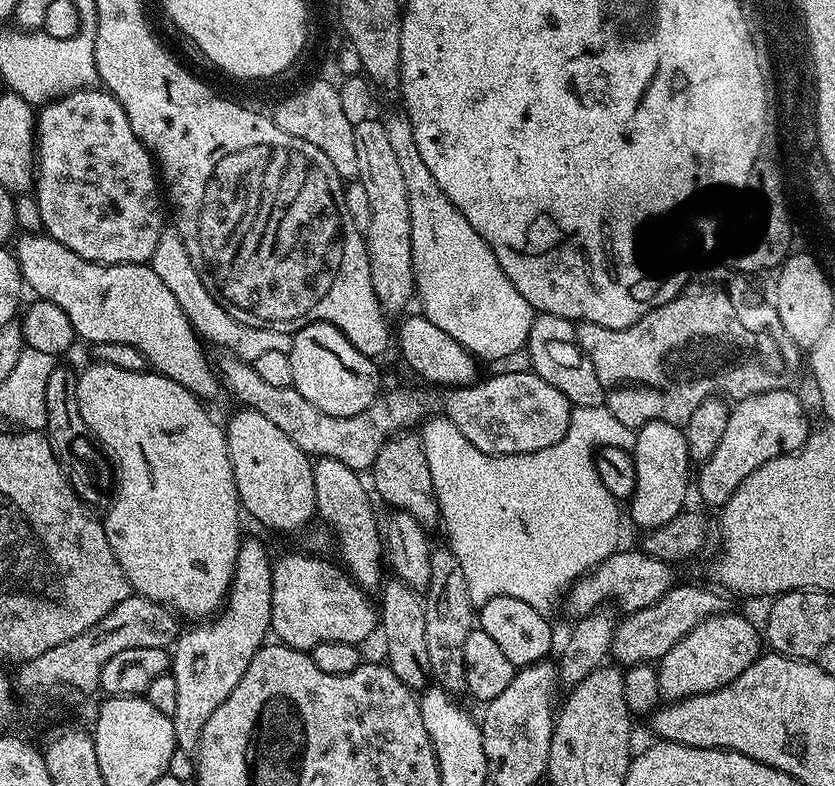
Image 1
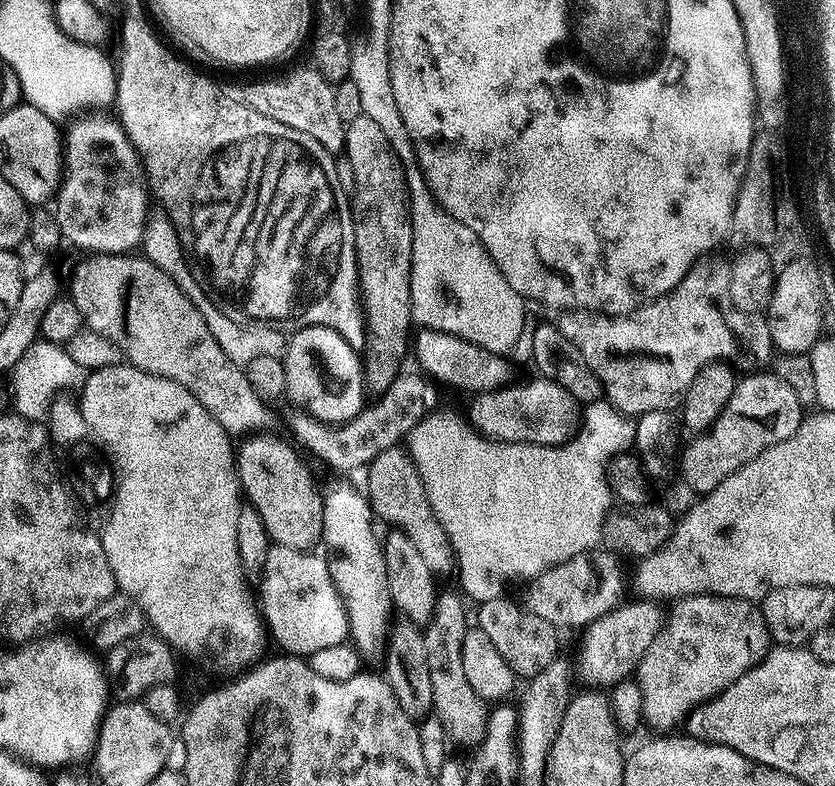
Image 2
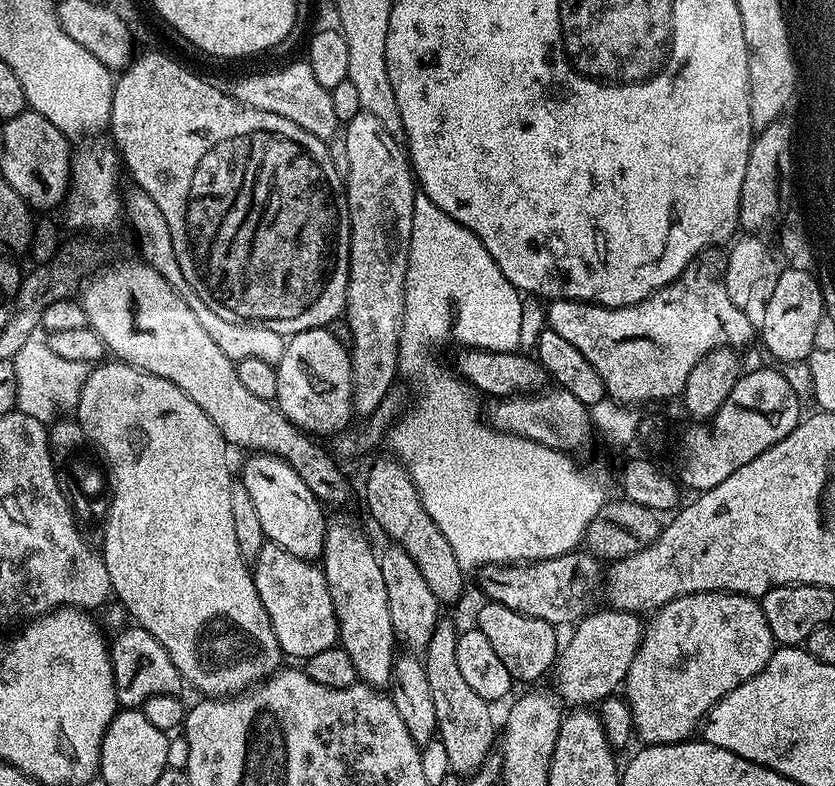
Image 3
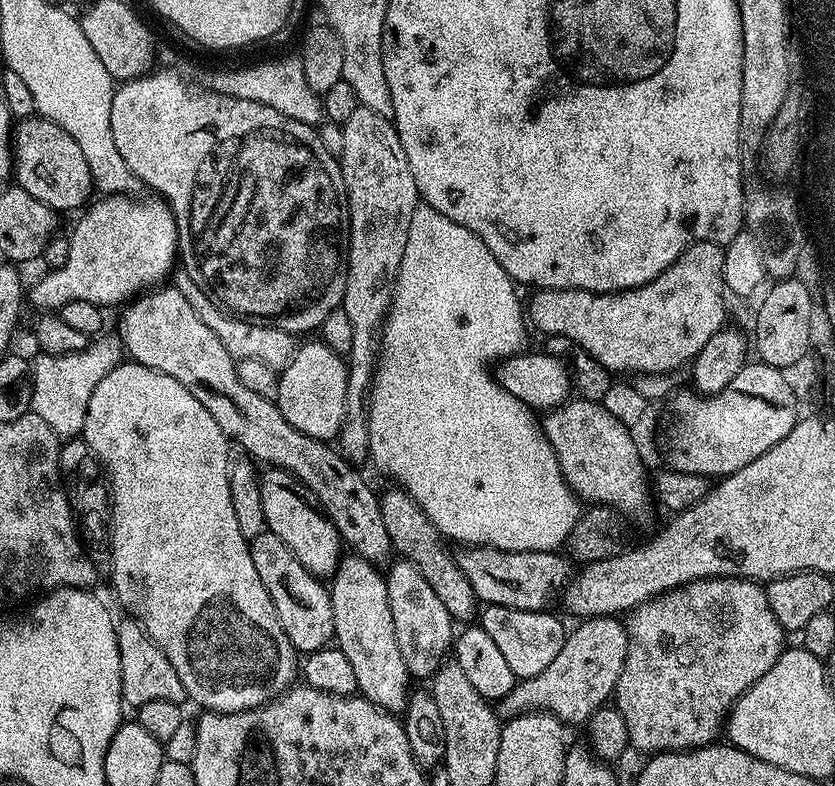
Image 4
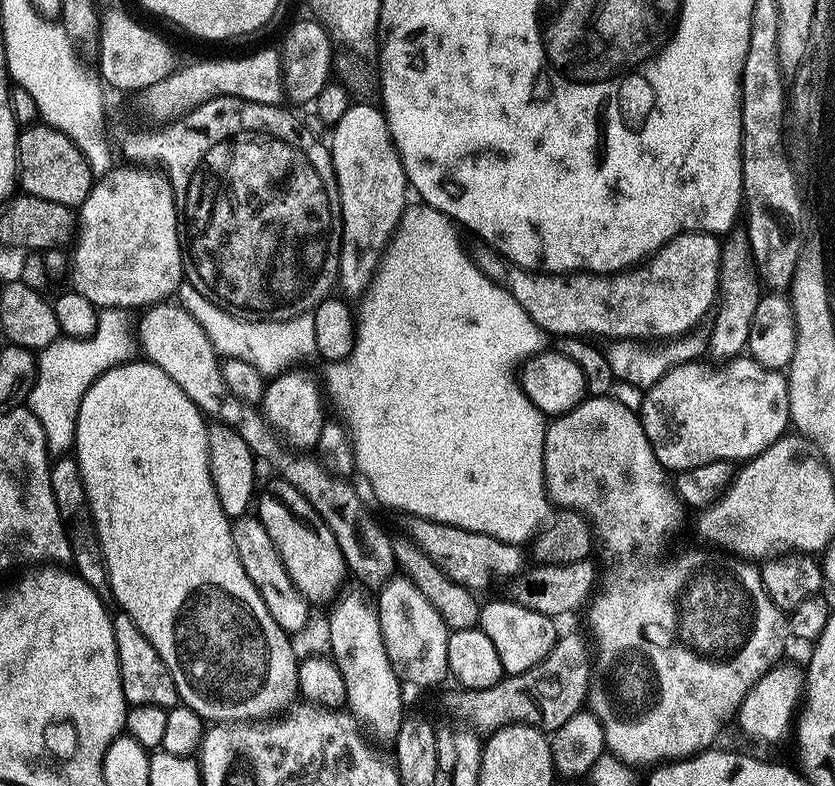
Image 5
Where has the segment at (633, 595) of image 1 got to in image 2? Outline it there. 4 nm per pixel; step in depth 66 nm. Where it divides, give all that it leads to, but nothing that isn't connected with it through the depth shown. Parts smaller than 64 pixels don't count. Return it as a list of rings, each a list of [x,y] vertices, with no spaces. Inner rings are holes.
[[[593,551],[591,554],[576,556],[564,564],[549,568],[528,592],[528,611],[546,618],[557,630],[564,628],[587,629],[598,618],[625,603],[624,564],[615,551]]]

